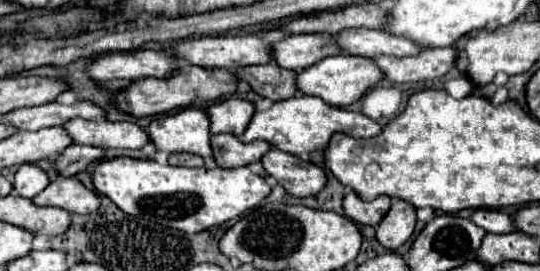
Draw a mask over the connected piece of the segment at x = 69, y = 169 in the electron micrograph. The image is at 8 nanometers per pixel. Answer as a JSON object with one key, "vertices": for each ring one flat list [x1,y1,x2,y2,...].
{"vertices":[[72,144,54,160,54,170,60,176,74,176,74,174,86,170,92,162,100,162,102,156,104,156,102,148]]}

